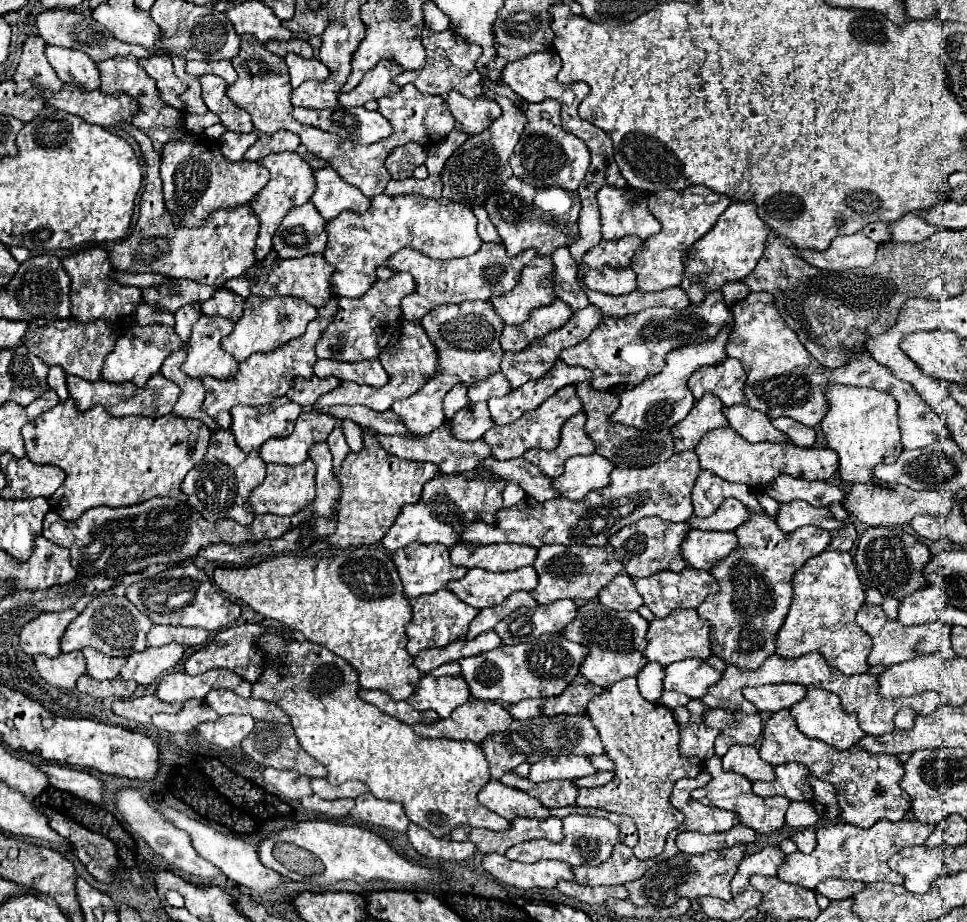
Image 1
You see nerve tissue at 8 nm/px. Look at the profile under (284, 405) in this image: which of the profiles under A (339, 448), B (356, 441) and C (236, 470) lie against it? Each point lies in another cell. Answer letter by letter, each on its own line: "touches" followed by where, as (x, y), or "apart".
A: apart
B: apart
C: touches (238, 445)

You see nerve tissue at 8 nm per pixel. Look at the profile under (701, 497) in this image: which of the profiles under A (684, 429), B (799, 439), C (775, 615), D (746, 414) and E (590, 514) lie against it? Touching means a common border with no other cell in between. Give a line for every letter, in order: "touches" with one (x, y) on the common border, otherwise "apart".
A: apart
B: apart
C: touches (757, 512)
D: apart
E: touches (691, 492)

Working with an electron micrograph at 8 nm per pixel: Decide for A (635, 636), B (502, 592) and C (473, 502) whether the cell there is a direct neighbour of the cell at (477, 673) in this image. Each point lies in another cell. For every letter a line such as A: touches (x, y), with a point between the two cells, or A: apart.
A: touches (580, 644)
B: apart
C: apart

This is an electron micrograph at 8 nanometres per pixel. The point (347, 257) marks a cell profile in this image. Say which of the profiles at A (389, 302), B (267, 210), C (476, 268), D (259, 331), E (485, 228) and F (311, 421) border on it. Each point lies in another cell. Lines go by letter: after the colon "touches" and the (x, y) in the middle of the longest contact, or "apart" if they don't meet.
A: touches (362, 295)
B: apart
C: touches (432, 257)
D: apart
E: touches (476, 225)
F: apart

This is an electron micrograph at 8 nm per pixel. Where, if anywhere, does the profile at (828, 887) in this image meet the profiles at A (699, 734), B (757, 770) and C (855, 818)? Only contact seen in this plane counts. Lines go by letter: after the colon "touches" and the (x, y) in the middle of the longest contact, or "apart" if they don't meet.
A: apart
B: apart
C: apart

